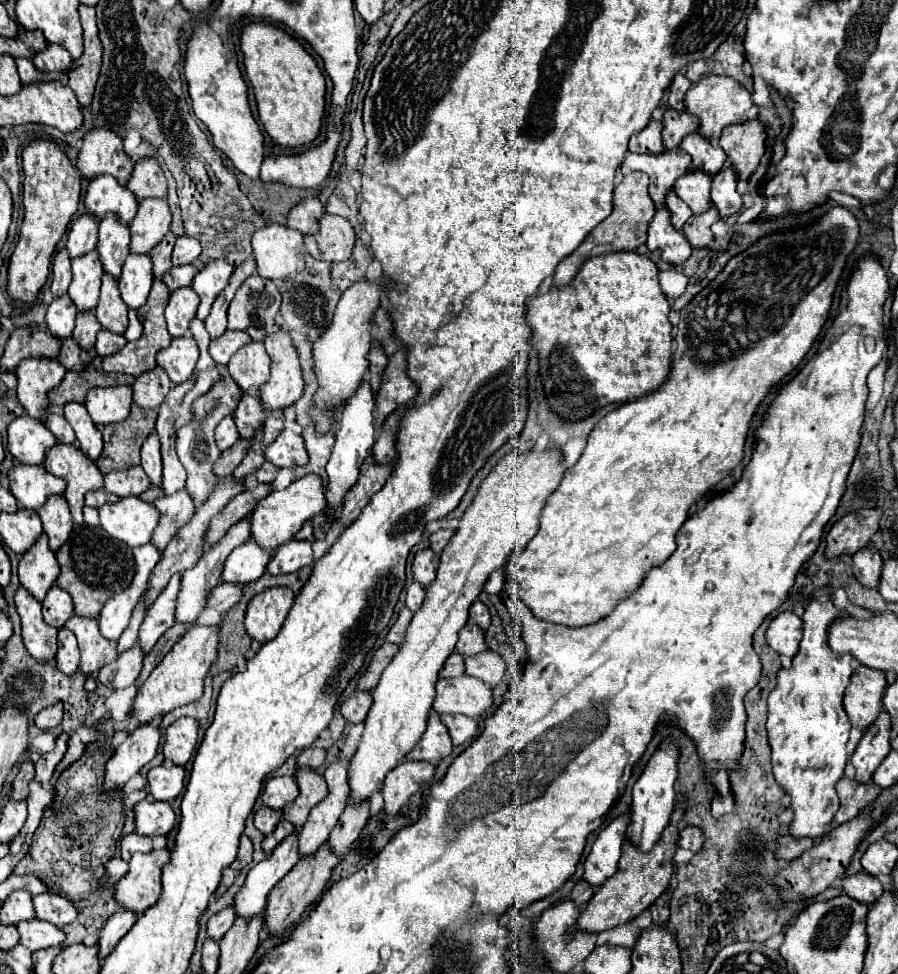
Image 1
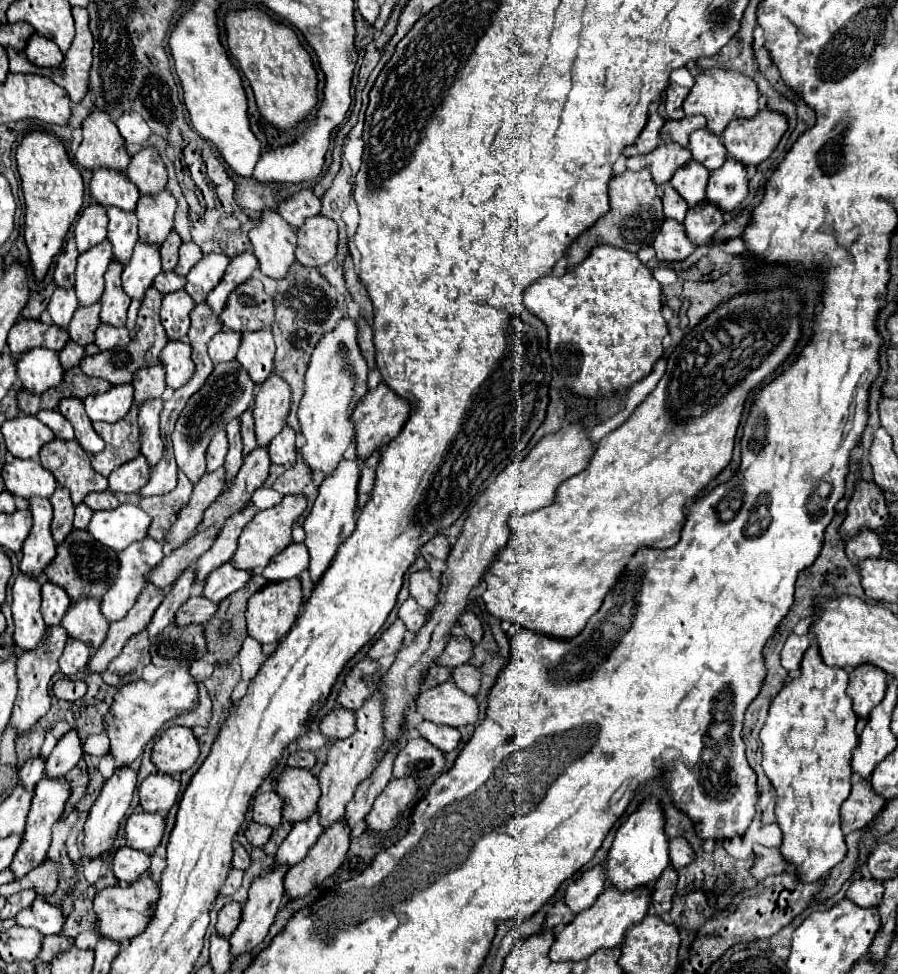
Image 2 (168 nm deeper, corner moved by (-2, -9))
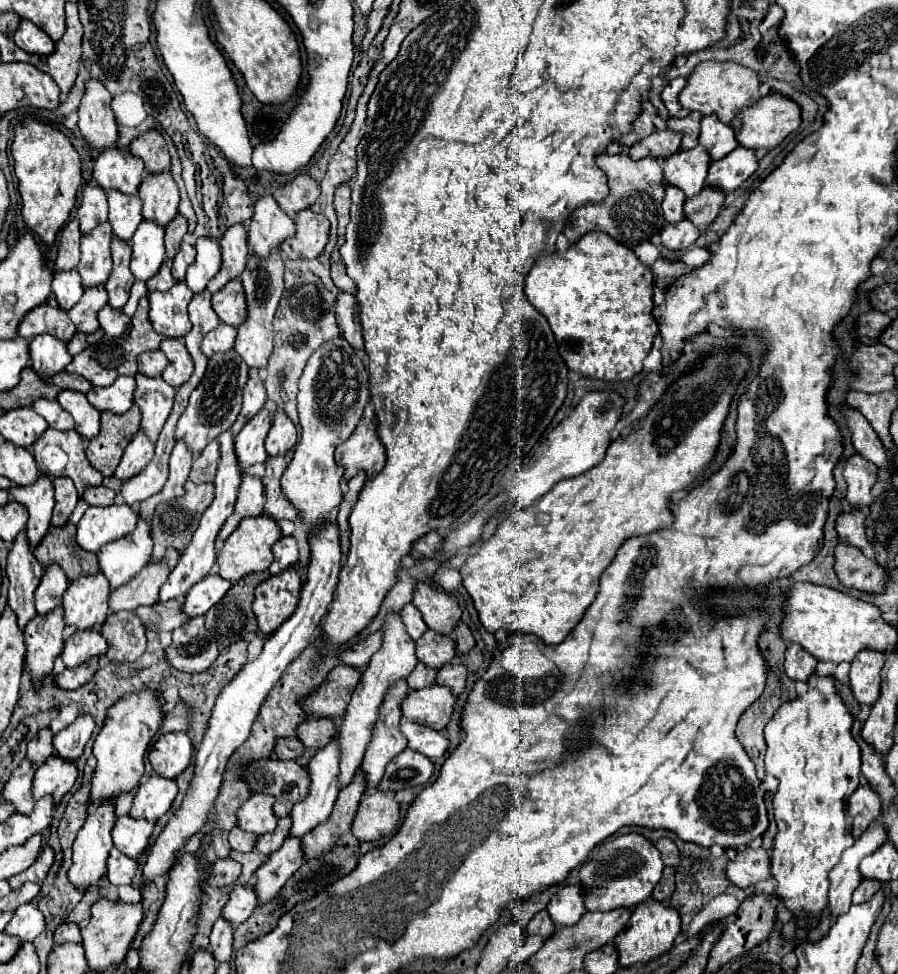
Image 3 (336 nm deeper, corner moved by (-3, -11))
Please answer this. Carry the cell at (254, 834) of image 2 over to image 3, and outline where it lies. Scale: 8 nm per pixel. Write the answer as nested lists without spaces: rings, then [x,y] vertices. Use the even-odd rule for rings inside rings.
[[[234,827],[234,829],[230,831],[230,835],[228,835],[228,841],[230,841],[232,849],[244,851],[244,853],[256,847],[256,839],[258,839],[258,835],[248,833],[248,831],[242,831],[242,829],[238,829],[238,827]]]

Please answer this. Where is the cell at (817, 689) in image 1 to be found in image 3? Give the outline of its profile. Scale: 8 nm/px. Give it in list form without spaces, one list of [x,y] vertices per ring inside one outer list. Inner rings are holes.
[[[812,673],[808,679],[808,693],[780,705],[772,721],[764,729],[766,737],[766,773],[772,773],[780,785],[774,795],[774,819],[778,835],[772,849],[772,875],[778,881],[776,895],[798,917],[800,927],[814,927],[826,905],[830,889],[830,871],[840,861],[844,849],[854,843],[850,821],[846,815],[846,801],[858,787],[860,775],[860,747],[852,737],[854,715],[846,709],[832,675]]]

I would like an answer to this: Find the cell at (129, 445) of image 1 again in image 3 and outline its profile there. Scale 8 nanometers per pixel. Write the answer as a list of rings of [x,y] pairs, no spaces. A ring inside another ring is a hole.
[[[132,405],[130,411],[122,415],[102,413],[100,417],[100,435],[86,445],[86,457],[94,469],[98,469],[104,477],[112,477],[114,469],[124,455],[126,445],[138,433],[140,427],[138,407]]]

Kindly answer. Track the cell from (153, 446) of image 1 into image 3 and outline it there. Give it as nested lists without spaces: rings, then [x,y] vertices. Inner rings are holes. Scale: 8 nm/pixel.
[[[140,373],[136,375],[136,393],[134,393],[134,403],[140,407],[142,413],[142,431],[146,437],[150,437],[152,443],[158,441],[158,435],[170,415],[172,401],[174,401],[174,389],[162,379],[162,377],[142,377]]]

